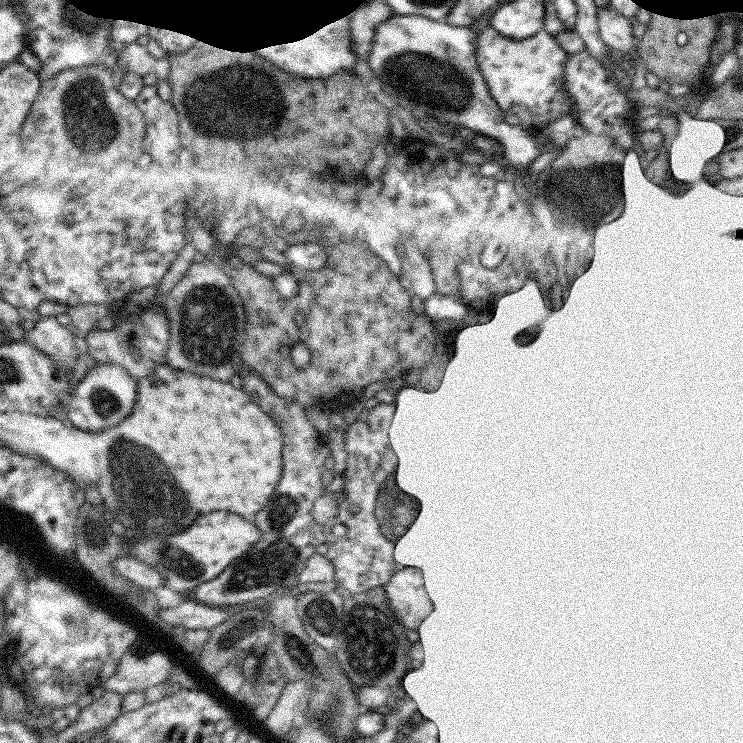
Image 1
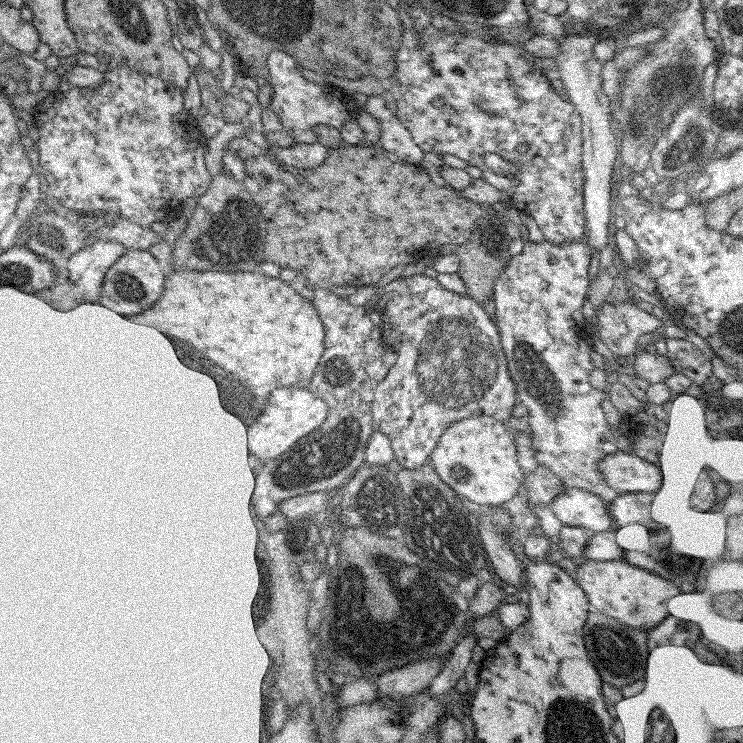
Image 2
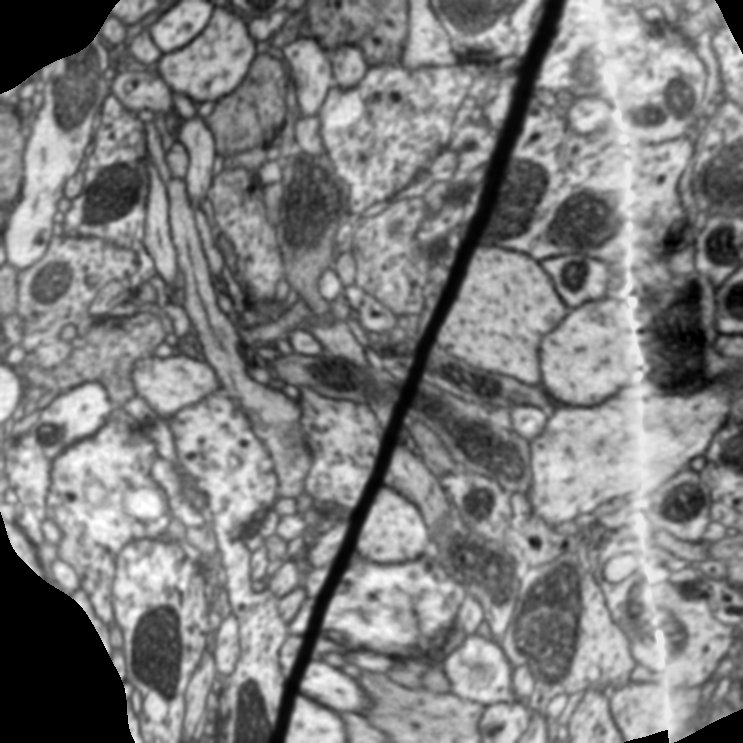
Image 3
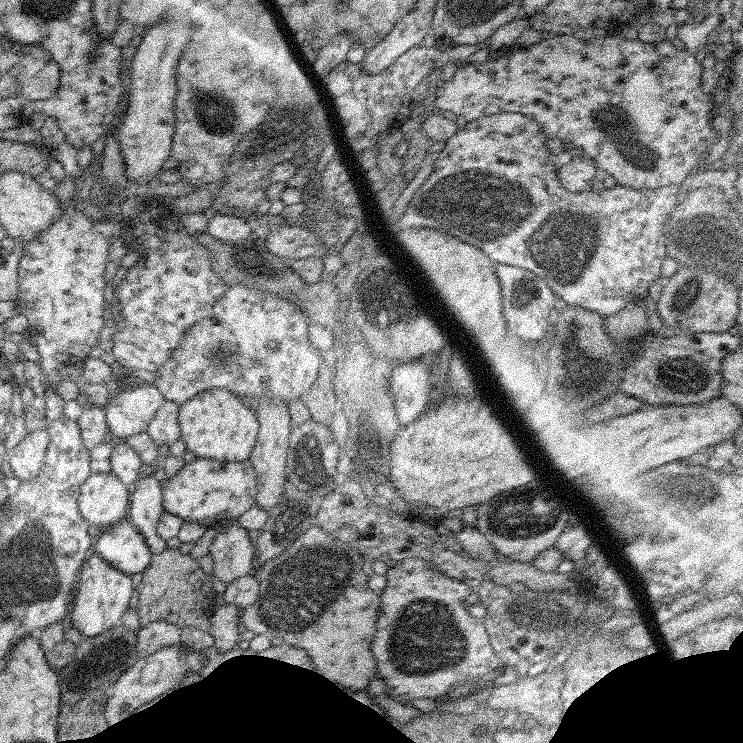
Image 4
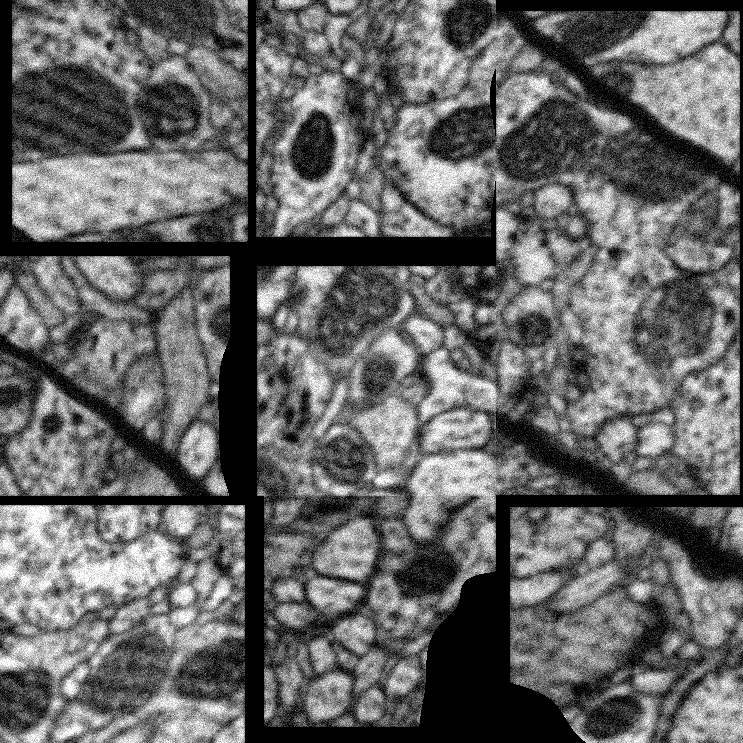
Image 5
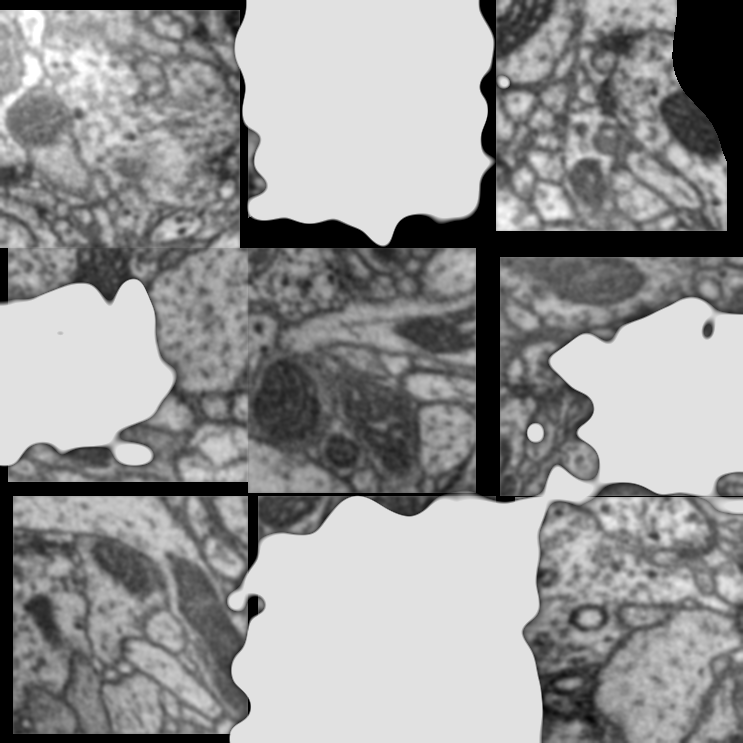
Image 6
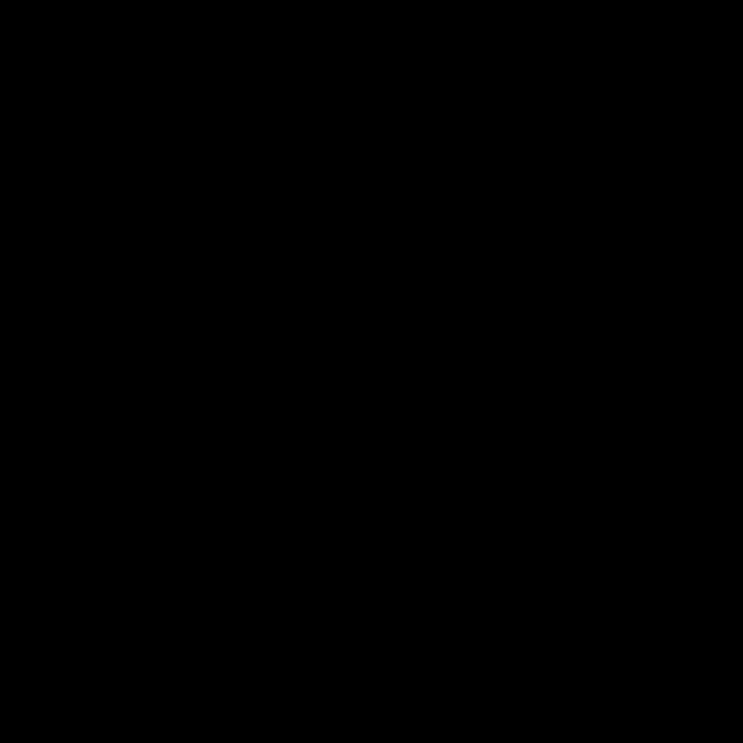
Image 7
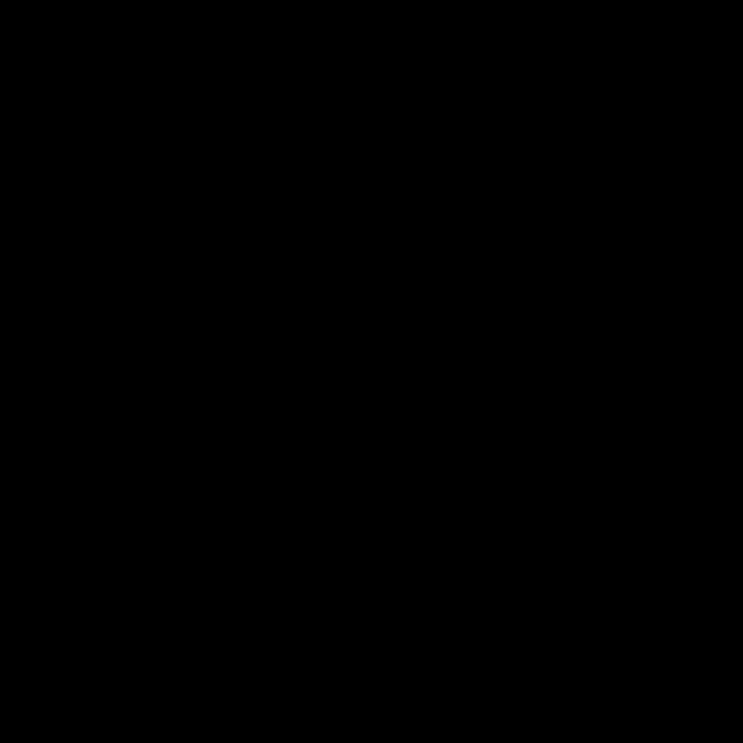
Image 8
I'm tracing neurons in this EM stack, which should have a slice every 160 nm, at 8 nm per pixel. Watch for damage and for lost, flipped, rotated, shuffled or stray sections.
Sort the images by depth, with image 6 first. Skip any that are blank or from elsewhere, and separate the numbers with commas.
6, 3, 4, 5, 1, 2

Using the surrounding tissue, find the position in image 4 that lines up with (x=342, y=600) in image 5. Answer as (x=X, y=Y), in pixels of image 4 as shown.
(x=108, y=535)

